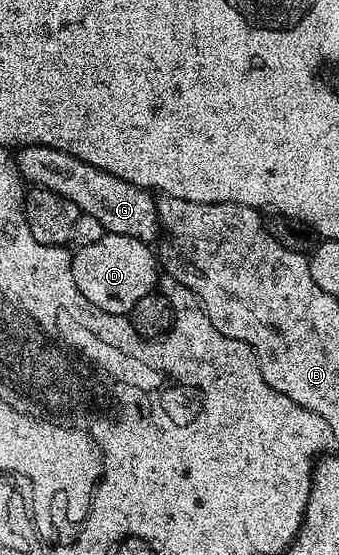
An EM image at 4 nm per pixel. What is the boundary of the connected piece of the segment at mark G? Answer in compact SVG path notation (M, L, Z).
M52 147L18 148L17 171L31 187L44 187L53 193L61 193L61 197L69 197L82 214L97 217L108 235L133 237L148 245L160 238L156 196L143 187L121 181L121 177L113 177L113 173L105 173L91 163Z

